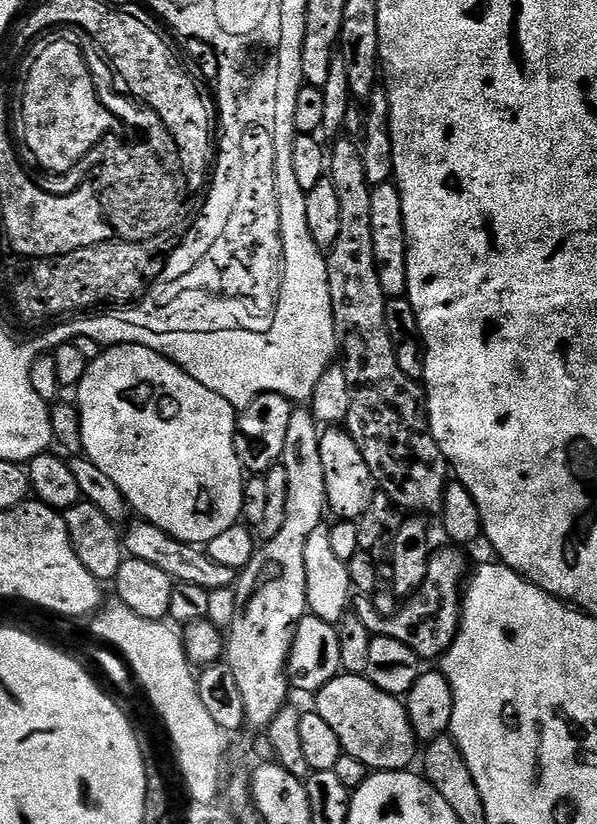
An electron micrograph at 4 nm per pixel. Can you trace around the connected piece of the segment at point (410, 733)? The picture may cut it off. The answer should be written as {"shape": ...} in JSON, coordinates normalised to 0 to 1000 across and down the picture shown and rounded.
{"shape":[[[571,818],[528,841],[526,862],[566,891],[581,916],[600,920],[620,934],[633,937],[673,937],[700,917],[697,888],[683,870],[675,848],[633,837],[616,826],[615,819]]]}

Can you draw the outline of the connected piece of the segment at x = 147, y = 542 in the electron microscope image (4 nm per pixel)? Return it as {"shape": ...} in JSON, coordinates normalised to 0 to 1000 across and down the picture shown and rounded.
{"shape":[[[235,629],[226,632],[206,647],[208,669],[216,676],[236,678],[240,682],[251,682],[280,697],[283,701],[296,709],[323,709],[338,711],[345,717],[372,716],[387,714],[399,703],[397,691],[385,687],[372,687],[358,682],[358,677],[348,675],[347,669],[333,660],[313,660],[271,643],[265,638],[248,635],[246,631]]]}

